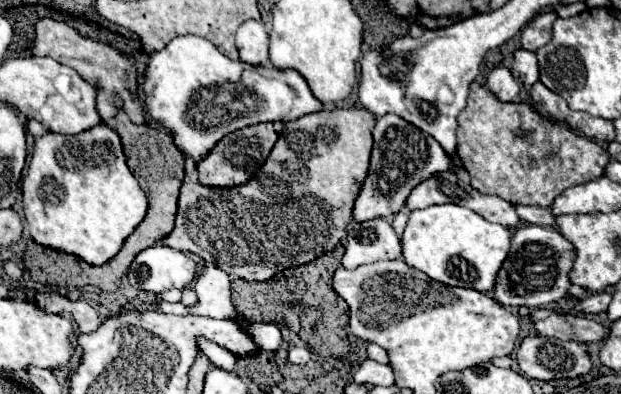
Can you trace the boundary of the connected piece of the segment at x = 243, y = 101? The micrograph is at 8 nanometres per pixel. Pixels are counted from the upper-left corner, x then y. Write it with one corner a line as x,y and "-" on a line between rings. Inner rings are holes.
193,34
177,36
163,50
151,54
143,86
149,86
147,114
169,130
185,156
193,156
197,162
229,132
259,122
291,122
323,108
299,72
233,62
209,40

